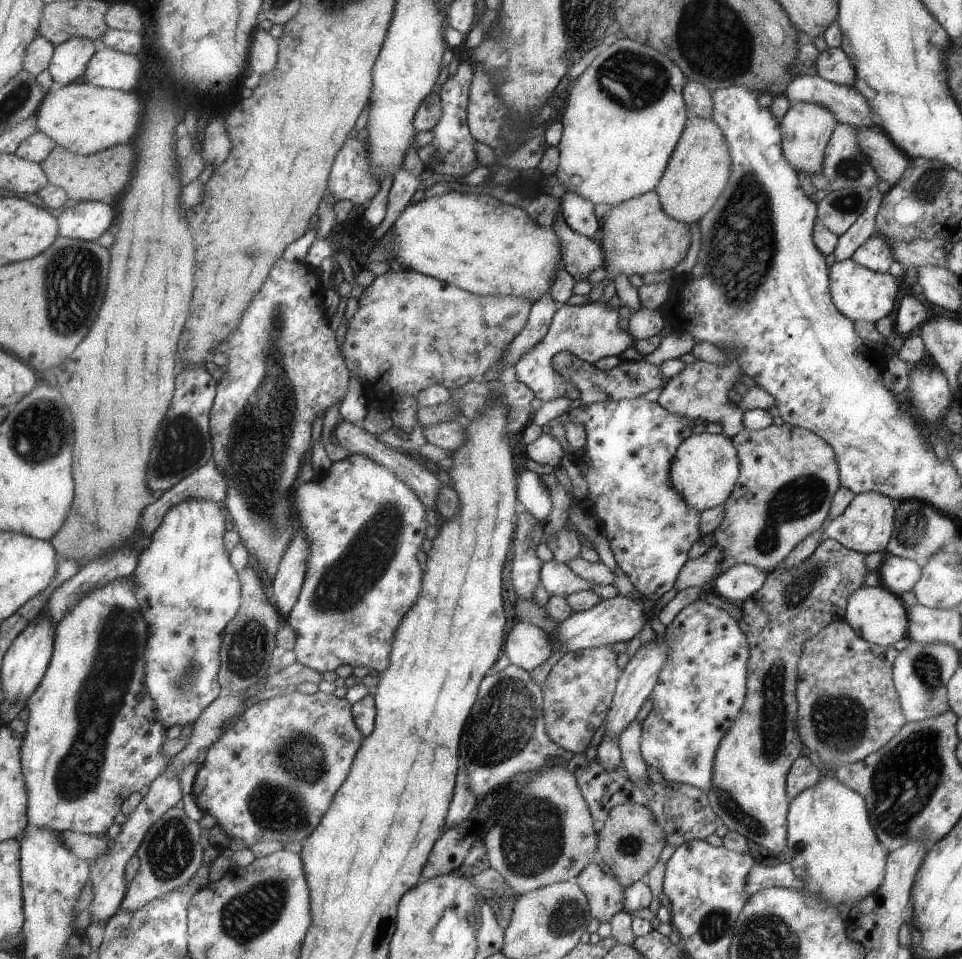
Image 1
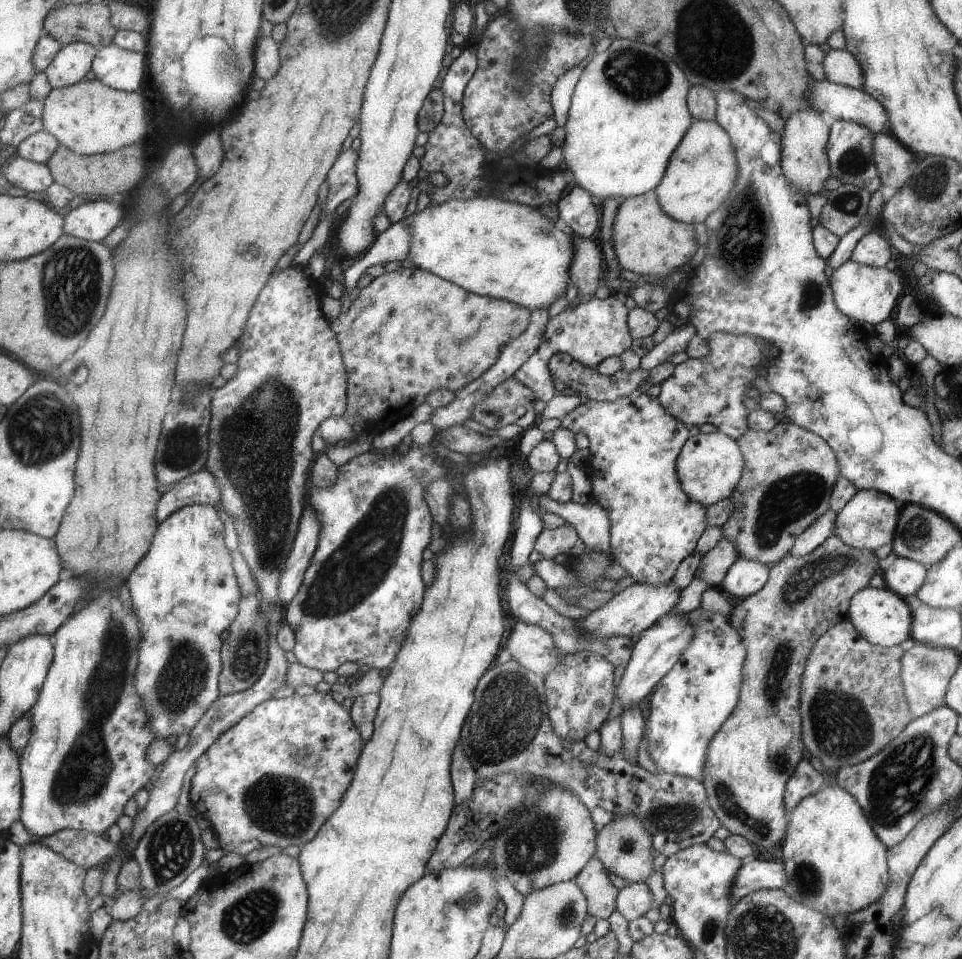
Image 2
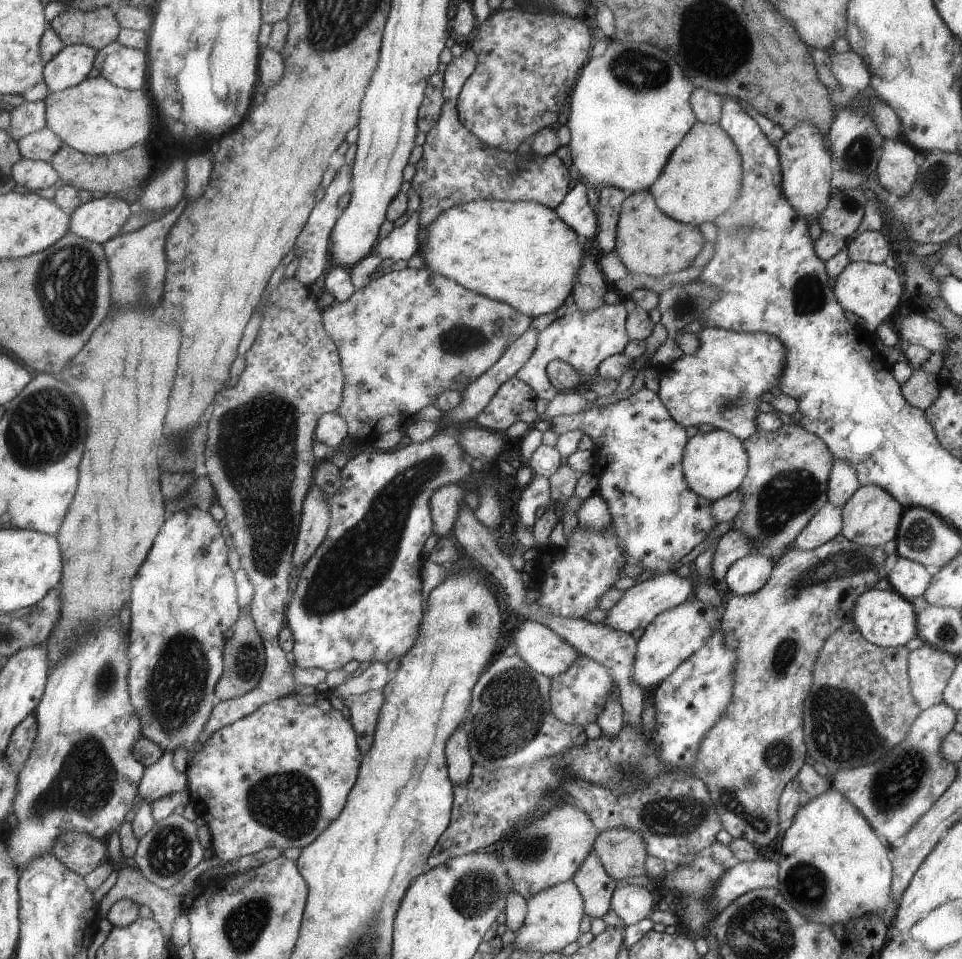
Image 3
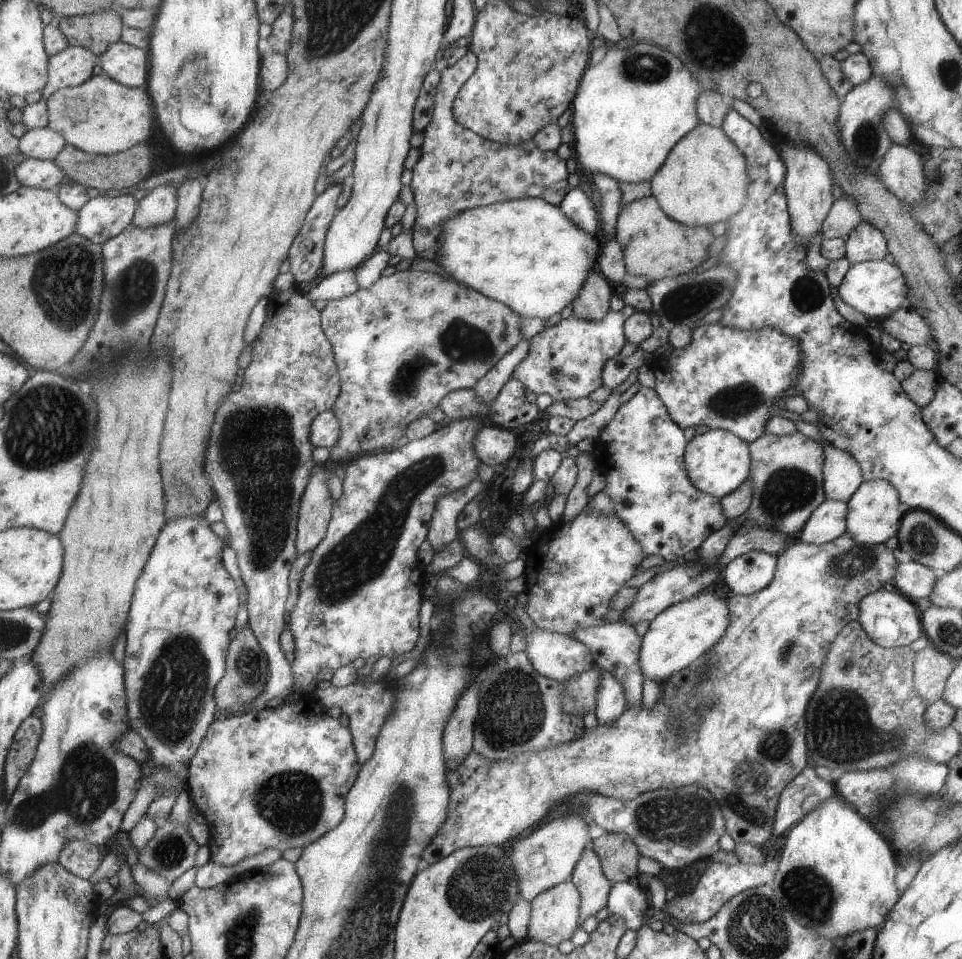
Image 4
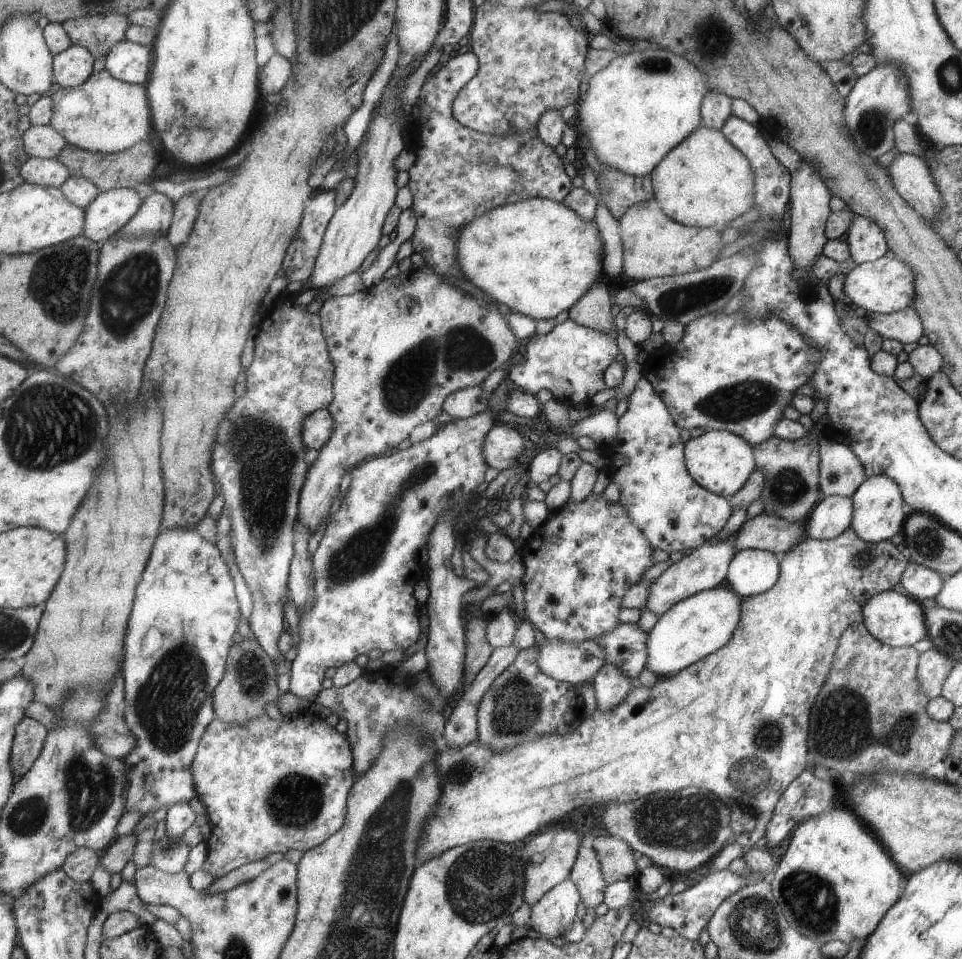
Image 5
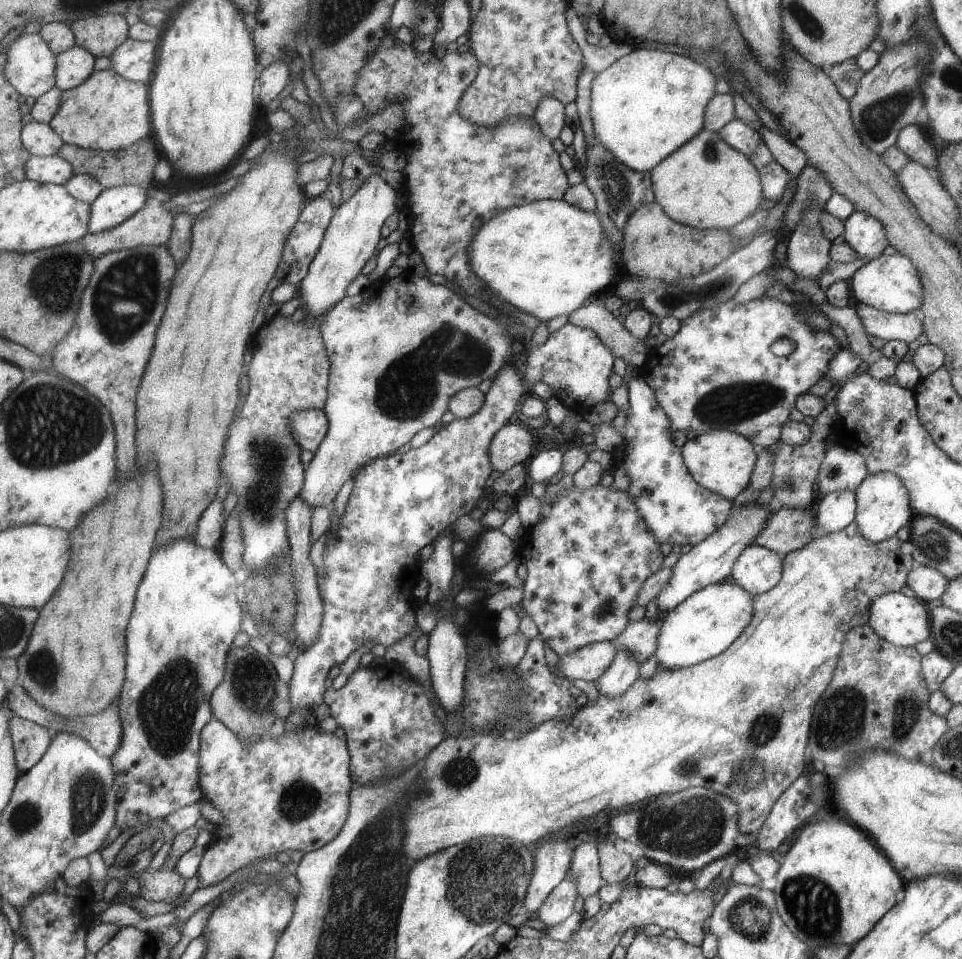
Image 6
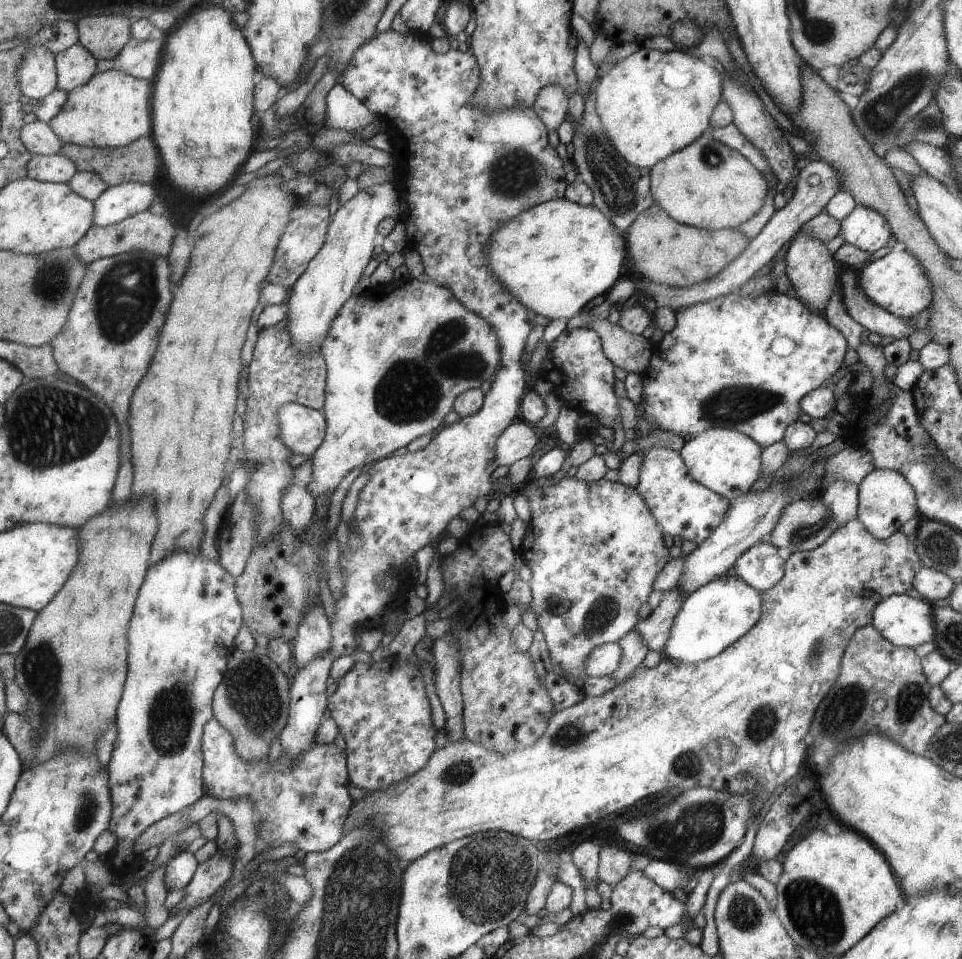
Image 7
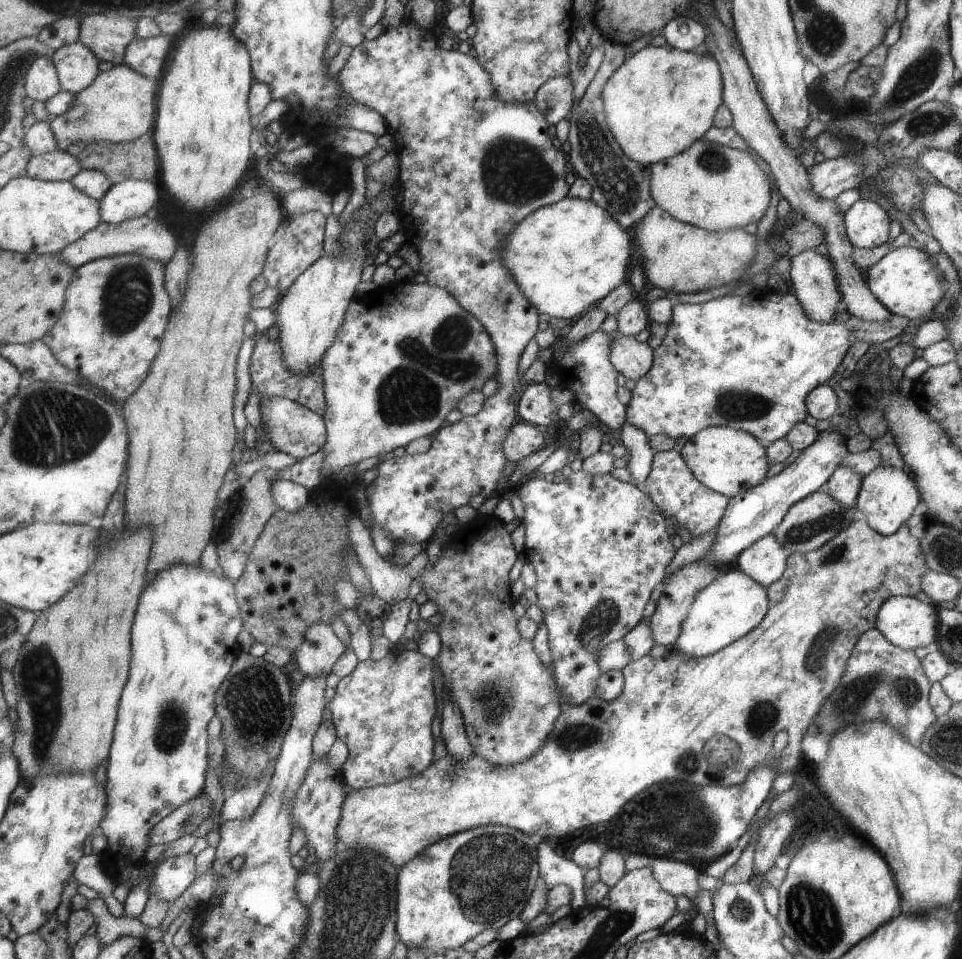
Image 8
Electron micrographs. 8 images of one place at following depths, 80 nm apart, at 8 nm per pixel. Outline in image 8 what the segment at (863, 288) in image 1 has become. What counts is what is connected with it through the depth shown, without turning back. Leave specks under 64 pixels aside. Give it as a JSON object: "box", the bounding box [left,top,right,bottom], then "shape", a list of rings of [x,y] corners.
{"box":[867,243,946,320],"shape":[[[912,243],[889,251],[867,269],[868,289],[888,309],[891,315],[899,315],[909,320],[927,314],[941,300],[946,290],[943,275],[936,268],[933,254],[929,254]]]}

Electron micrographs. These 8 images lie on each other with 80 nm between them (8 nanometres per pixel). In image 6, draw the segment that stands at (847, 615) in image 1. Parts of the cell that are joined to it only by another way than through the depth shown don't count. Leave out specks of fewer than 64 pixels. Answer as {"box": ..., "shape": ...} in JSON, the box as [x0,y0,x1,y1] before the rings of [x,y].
{"box":[866,591,930,648],"shape":[[[897,591],[882,594],[872,602],[866,623],[882,639],[907,648],[930,636],[929,619],[923,601]]]}

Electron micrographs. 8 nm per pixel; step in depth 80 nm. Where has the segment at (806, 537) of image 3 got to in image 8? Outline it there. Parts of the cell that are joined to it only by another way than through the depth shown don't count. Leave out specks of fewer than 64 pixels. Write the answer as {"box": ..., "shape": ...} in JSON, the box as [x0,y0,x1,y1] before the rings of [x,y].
{"box":[823,465,861,507],"shape":[[[837,465],[835,472],[823,484],[823,488],[844,507],[853,505],[856,499],[861,475],[858,475],[852,466]]]}

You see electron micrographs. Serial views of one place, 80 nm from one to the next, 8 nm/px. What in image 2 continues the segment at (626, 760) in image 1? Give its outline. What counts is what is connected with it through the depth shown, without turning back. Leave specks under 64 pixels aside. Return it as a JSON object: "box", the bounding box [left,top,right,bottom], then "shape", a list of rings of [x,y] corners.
{"box":[620,705,644,762],"shape":[[[638,705],[625,707],[621,714],[620,729],[622,736],[621,758],[635,762],[637,744],[644,733],[644,720],[641,717],[641,710]]]}

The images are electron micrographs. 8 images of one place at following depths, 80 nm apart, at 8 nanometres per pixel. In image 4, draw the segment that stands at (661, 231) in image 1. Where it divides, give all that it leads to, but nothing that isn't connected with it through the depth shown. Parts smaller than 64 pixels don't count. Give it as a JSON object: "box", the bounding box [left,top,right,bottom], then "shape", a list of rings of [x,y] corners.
{"box":[614,195,715,282],"shape":[[[651,195],[635,199],[620,208],[614,227],[626,272],[649,282],[692,271],[708,255],[711,240],[715,238],[708,227],[701,228],[699,232],[699,226],[687,226],[670,219]]]}

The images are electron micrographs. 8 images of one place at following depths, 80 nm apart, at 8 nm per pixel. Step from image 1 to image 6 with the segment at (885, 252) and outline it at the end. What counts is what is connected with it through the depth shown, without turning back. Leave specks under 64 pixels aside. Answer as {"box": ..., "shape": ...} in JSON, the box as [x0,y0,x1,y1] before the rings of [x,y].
{"box":[843,211,888,258],"shape":[[[853,211],[845,220],[843,240],[851,246],[859,258],[876,257],[888,245],[884,225],[880,219],[863,211]]]}

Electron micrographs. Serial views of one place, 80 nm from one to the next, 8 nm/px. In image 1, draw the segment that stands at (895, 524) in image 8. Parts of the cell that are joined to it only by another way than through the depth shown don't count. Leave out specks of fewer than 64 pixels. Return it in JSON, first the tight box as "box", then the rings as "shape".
{"box":[821,492,896,553],"shape":[[[864,492],[857,493],[847,505],[847,508],[841,514],[838,514],[826,525],[821,533],[821,540],[833,539],[841,543],[841,546],[862,553],[883,551],[892,537],[891,528],[894,528],[893,514],[896,514],[893,508],[893,500],[889,500],[885,495]]]}

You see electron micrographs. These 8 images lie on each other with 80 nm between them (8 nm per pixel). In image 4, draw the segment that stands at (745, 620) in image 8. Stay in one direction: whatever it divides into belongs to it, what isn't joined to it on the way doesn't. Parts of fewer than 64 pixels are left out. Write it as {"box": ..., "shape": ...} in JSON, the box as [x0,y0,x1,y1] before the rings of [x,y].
{"box":[639,591,731,685],"shape":[[[701,591],[684,601],[668,606],[663,613],[653,618],[641,638],[639,663],[643,675],[661,685],[664,684],[673,673],[684,669],[697,657],[710,651],[724,636],[729,621],[731,611],[728,600],[719,597],[715,592],[710,594]]]}

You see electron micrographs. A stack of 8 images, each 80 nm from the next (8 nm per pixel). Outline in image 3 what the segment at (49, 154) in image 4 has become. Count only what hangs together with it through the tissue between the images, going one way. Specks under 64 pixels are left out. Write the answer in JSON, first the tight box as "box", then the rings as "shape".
{"box":[20,126,64,161],"shape":[[[48,126],[20,138],[20,151],[26,159],[49,161],[60,152],[64,140]]]}

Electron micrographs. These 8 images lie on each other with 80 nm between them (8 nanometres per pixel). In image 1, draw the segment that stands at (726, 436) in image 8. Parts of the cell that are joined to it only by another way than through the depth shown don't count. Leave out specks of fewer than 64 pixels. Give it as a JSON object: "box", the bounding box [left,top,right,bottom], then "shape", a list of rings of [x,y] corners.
{"box":[670,434,740,511],"shape":[[[691,434],[676,450],[670,466],[670,486],[696,511],[723,504],[736,484],[740,459],[732,439],[723,434]]]}

